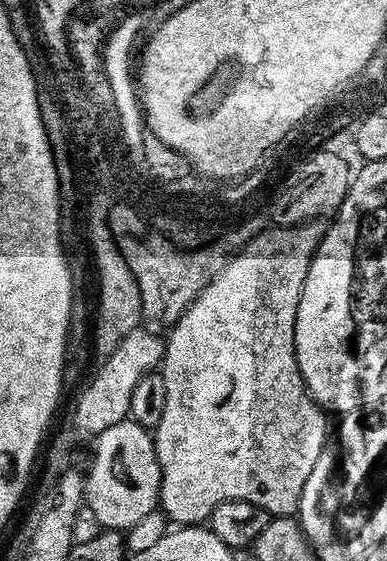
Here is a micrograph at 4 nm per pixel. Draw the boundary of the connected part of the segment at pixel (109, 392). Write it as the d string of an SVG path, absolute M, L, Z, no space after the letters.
M137 327L118 343L111 355L103 358L100 370L92 377L92 382L80 393L76 401L76 414L72 421L82 436L95 439L106 427L114 427L114 423L125 420L130 414L130 395L134 395L134 387L138 379L153 372L163 362L165 338L151 333L145 327Z

